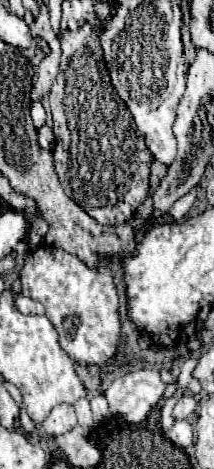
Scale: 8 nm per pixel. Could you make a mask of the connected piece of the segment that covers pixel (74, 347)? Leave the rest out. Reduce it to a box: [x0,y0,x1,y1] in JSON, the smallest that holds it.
[18,247,122,367]

